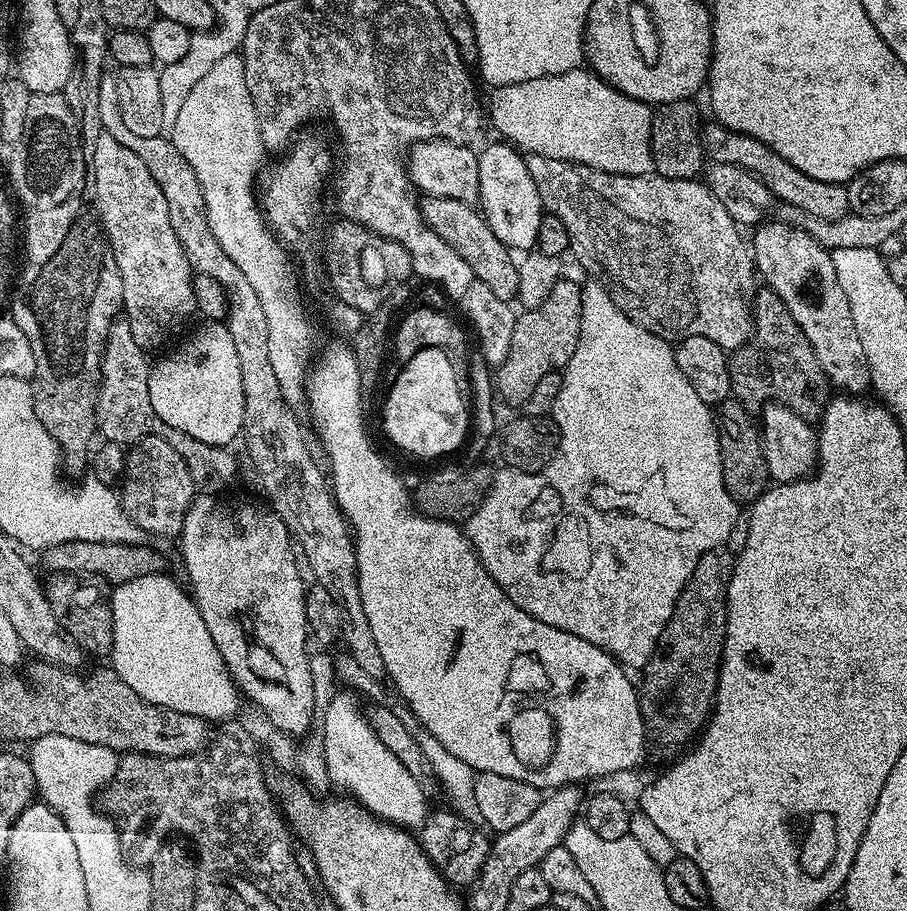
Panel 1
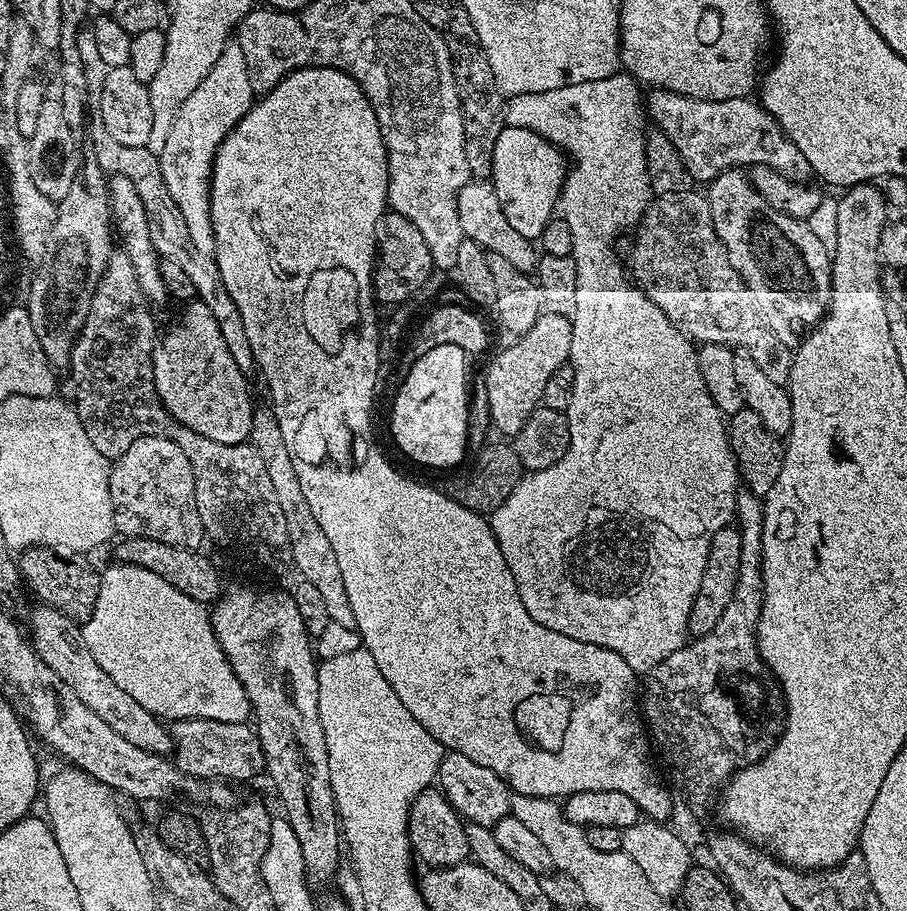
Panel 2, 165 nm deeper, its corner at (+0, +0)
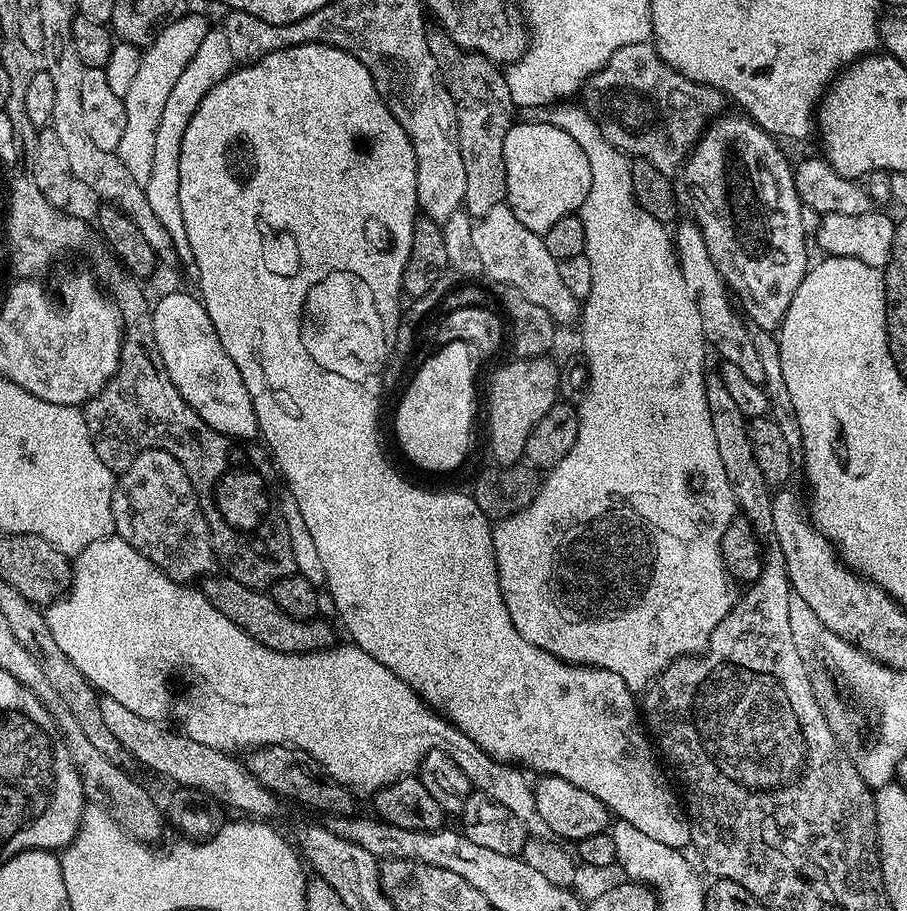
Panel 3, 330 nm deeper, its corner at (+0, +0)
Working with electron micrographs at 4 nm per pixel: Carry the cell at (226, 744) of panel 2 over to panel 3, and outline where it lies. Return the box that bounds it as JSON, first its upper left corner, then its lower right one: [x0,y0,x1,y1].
[246,744,353,814]

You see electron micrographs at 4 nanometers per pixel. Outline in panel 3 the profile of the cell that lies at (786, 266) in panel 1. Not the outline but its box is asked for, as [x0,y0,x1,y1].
[682,114,810,333]

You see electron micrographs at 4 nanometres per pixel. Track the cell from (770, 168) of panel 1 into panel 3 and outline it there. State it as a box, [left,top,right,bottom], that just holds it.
[582,42,726,178]

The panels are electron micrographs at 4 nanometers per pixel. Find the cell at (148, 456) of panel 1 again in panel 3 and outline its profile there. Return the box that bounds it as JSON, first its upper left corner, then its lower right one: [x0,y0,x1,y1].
[112,448,218,585]

